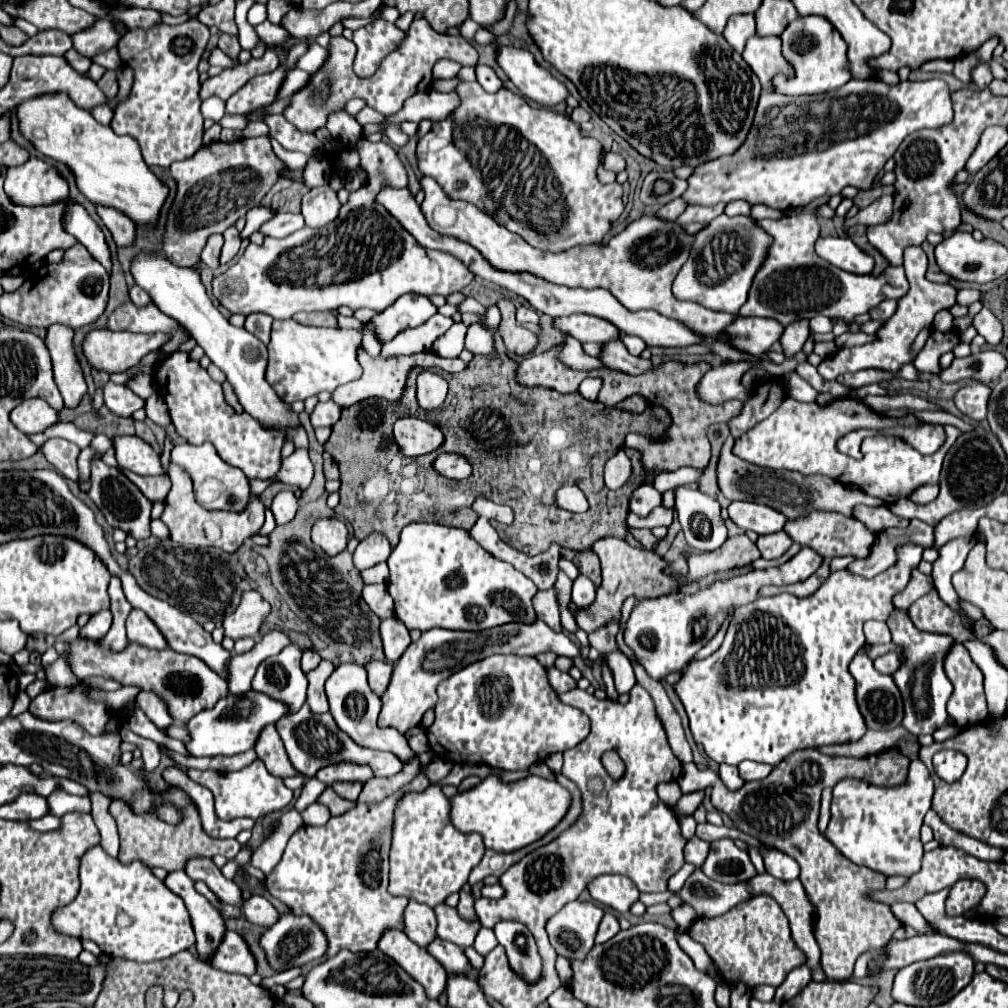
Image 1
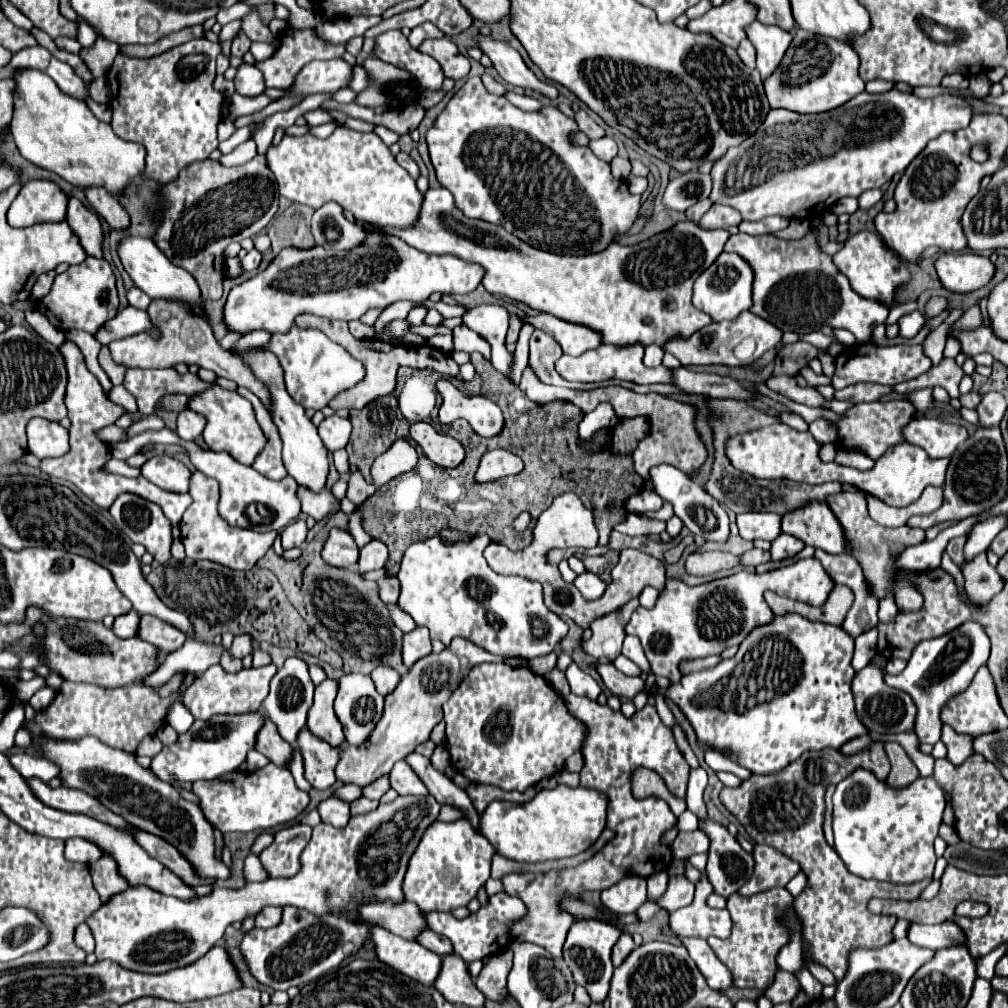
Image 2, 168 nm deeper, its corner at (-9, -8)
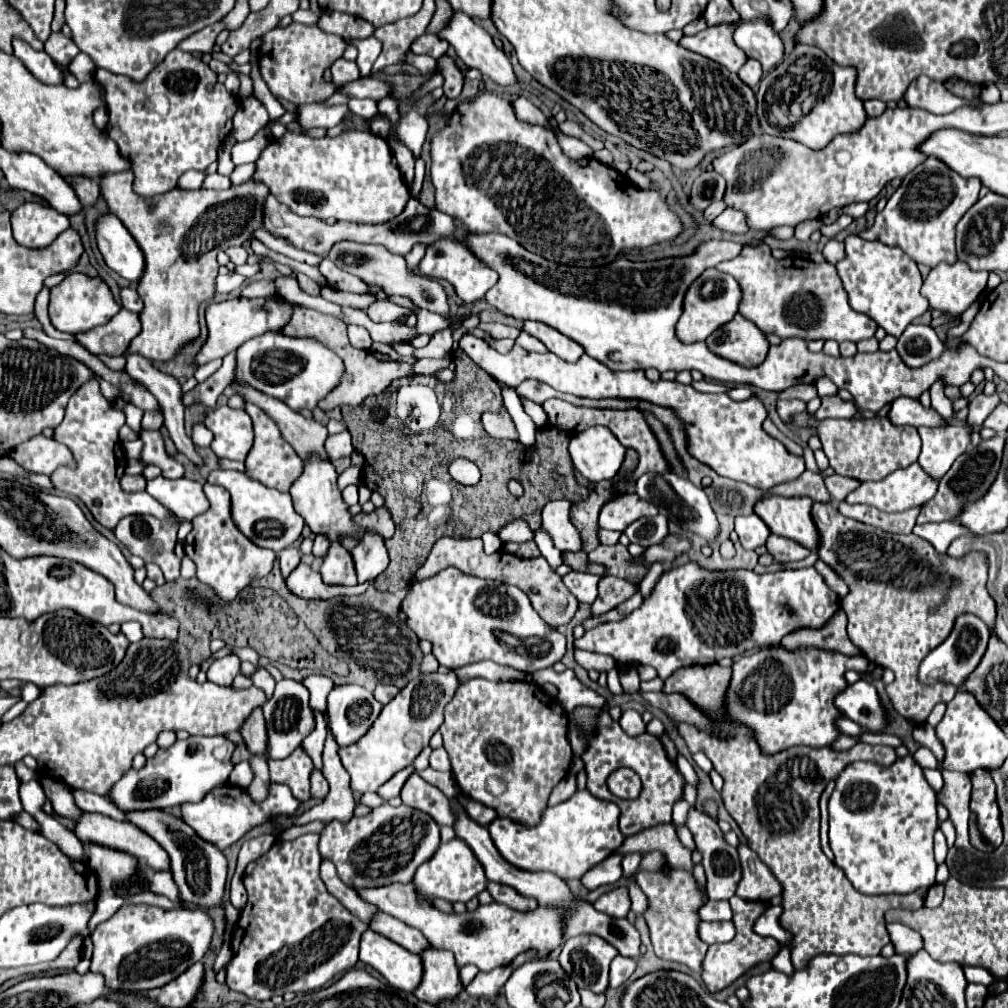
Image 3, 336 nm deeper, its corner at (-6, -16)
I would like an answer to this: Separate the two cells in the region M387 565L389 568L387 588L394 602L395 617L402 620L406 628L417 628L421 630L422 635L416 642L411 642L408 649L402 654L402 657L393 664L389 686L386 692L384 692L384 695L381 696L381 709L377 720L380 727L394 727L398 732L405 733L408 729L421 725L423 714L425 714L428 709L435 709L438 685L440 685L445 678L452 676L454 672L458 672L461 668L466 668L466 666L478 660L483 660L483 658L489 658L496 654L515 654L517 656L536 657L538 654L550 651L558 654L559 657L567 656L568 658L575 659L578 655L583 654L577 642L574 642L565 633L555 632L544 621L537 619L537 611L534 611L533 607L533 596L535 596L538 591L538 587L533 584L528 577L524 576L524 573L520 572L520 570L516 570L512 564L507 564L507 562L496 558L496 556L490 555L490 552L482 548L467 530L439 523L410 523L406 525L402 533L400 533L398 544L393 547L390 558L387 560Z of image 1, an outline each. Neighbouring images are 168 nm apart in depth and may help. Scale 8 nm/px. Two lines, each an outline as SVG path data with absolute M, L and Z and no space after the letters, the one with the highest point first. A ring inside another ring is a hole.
M410 523L400 533L398 544L393 547L387 565L387 588L394 602L394 614L408 629L481 631L515 621L530 624L537 619L533 596L538 587L512 564L490 555L472 538L469 531L462 528L439 523Z
M542 620L526 624L520 621L502 624L481 631L447 630L434 628L422 631L416 642L411 642L402 657L393 664L391 680L386 692L381 696L380 715L377 720L380 727L394 727L405 733L408 729L421 725L423 714L435 709L437 687L445 678L466 668L483 658L496 654L515 654L517 656L536 657L544 652L553 652L558 656L575 659L582 655L577 642L565 633L555 632Z

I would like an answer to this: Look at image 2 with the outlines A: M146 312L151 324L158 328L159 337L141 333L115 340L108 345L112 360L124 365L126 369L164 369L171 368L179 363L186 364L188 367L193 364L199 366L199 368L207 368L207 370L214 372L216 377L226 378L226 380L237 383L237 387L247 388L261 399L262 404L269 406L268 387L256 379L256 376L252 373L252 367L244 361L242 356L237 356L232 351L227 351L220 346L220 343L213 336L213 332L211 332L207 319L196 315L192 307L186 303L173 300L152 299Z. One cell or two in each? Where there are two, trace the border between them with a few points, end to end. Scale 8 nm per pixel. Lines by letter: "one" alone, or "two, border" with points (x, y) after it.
A: one

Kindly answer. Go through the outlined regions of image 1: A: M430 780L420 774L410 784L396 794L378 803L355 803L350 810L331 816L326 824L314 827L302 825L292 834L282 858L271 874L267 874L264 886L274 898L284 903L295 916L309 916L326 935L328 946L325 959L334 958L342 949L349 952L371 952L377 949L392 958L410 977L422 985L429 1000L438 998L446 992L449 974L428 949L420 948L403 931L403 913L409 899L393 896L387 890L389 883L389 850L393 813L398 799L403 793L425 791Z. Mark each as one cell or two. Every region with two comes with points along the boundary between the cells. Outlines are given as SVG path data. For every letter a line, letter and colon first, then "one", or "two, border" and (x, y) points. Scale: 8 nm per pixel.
A: two, border (402, 931), (394, 928), (386, 930), (377, 942), (378, 948)

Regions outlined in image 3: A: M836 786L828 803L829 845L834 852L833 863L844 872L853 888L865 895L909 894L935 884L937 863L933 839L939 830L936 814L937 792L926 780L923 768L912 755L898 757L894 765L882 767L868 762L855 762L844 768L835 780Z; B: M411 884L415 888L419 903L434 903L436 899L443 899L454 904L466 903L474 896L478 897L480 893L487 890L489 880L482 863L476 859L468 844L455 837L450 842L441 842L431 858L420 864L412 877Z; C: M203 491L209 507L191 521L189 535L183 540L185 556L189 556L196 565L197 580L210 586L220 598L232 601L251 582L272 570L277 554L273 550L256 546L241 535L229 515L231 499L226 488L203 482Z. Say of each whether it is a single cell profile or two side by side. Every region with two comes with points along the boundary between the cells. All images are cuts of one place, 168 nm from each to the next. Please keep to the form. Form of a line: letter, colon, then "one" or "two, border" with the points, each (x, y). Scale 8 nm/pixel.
A: one
B: one
C: one

